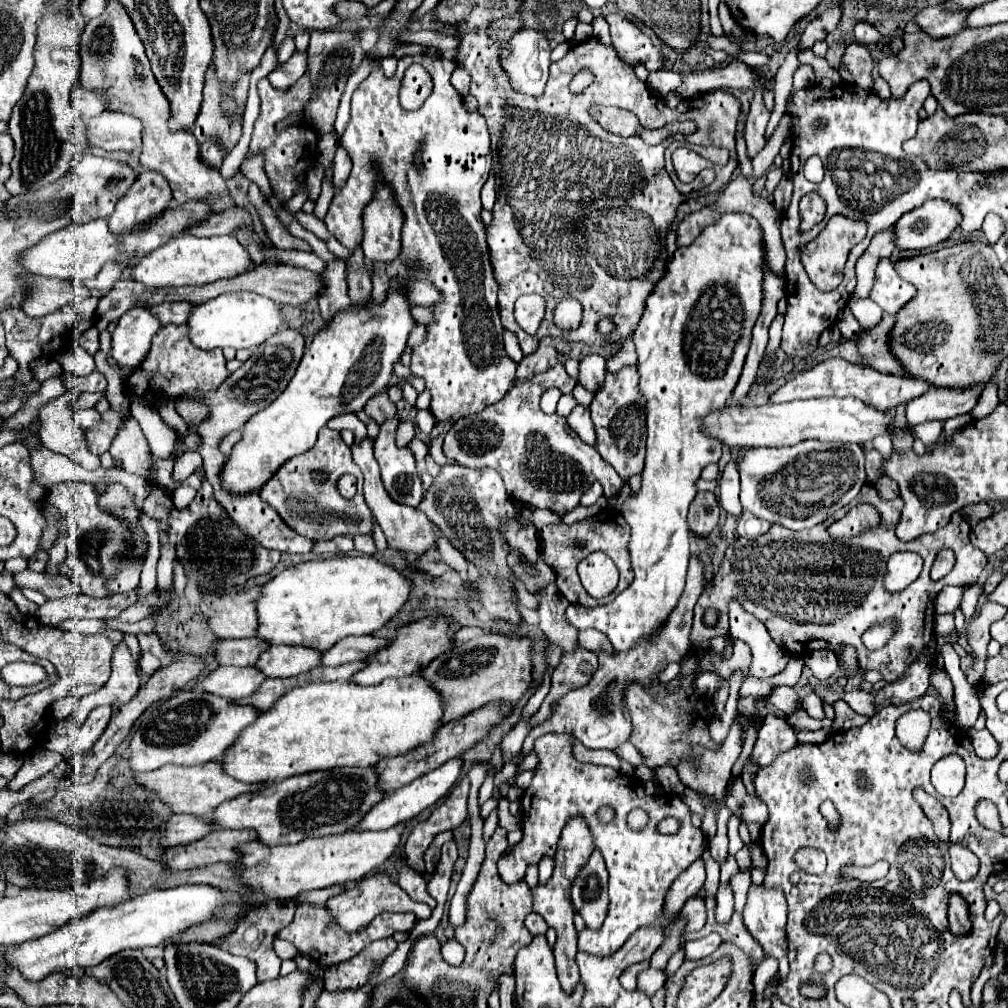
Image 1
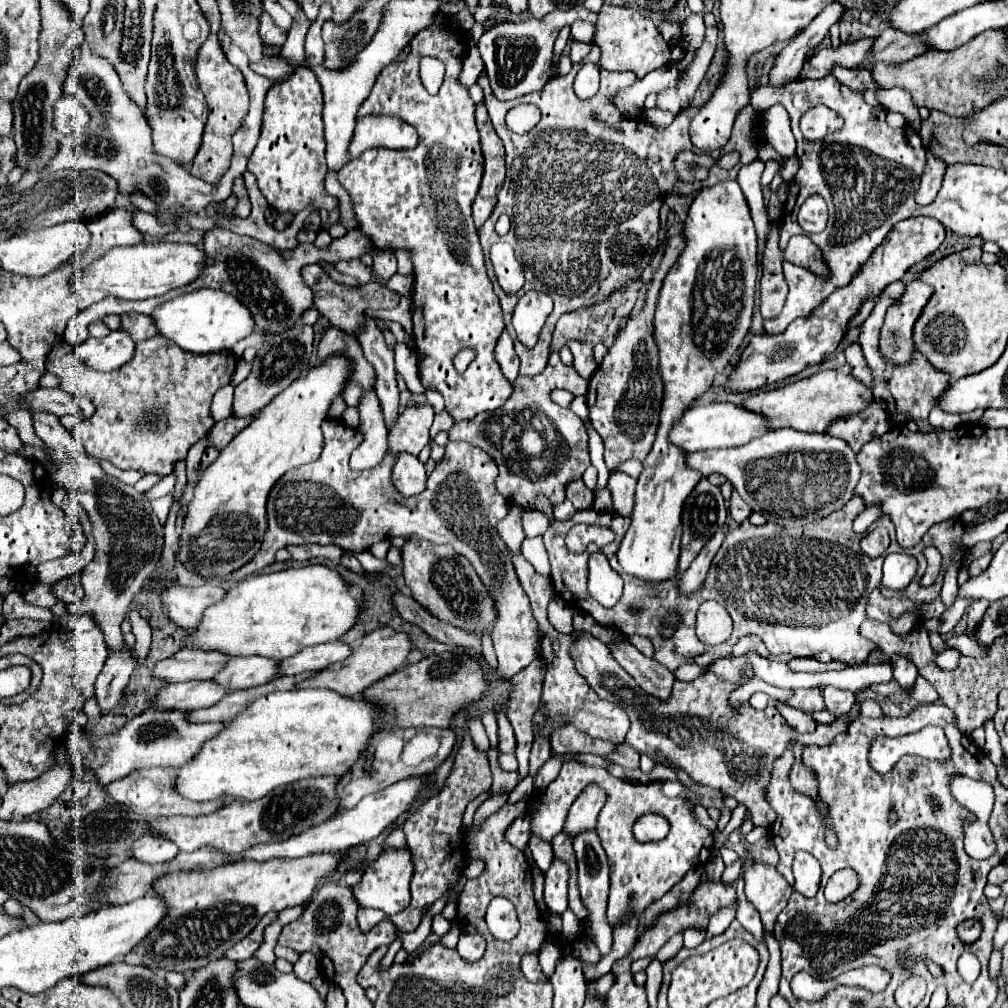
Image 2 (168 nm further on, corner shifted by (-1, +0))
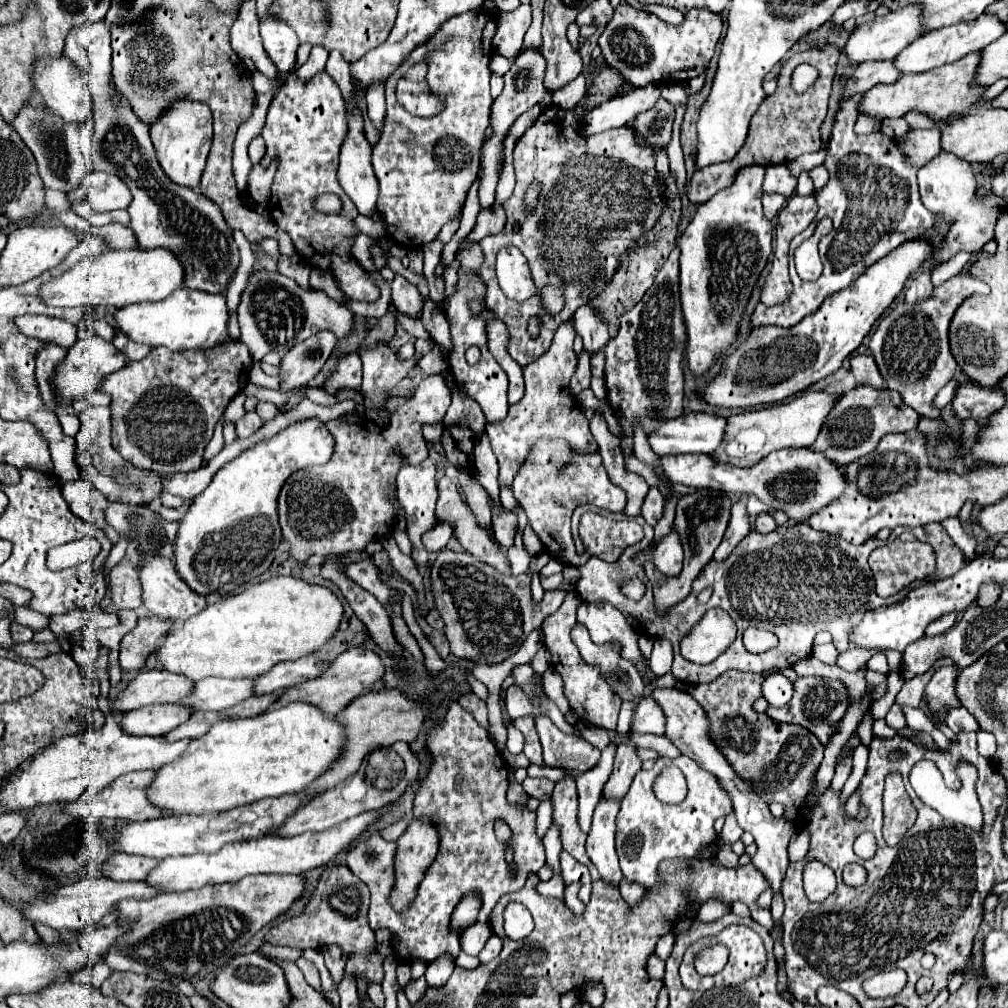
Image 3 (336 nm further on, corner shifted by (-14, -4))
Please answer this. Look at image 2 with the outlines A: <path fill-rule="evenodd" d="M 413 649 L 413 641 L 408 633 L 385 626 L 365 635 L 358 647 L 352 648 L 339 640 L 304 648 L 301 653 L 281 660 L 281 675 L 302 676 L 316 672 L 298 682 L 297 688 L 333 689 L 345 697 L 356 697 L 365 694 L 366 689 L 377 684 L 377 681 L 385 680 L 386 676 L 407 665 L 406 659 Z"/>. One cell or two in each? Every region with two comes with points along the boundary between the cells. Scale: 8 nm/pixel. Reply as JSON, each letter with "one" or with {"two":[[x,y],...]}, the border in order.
{"A":{"two":[[353,648],[352,652],[344,659],[329,664],[316,673]]}}

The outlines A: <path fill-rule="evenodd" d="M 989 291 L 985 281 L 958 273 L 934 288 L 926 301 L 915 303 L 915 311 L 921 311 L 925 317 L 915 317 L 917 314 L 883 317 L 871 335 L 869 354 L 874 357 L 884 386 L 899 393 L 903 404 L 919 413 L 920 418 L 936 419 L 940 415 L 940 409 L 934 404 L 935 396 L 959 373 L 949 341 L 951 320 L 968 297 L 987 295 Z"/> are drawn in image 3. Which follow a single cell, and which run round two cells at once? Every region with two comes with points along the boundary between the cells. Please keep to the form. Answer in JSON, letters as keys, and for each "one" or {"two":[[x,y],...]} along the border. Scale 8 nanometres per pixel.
{"A":"one"}

